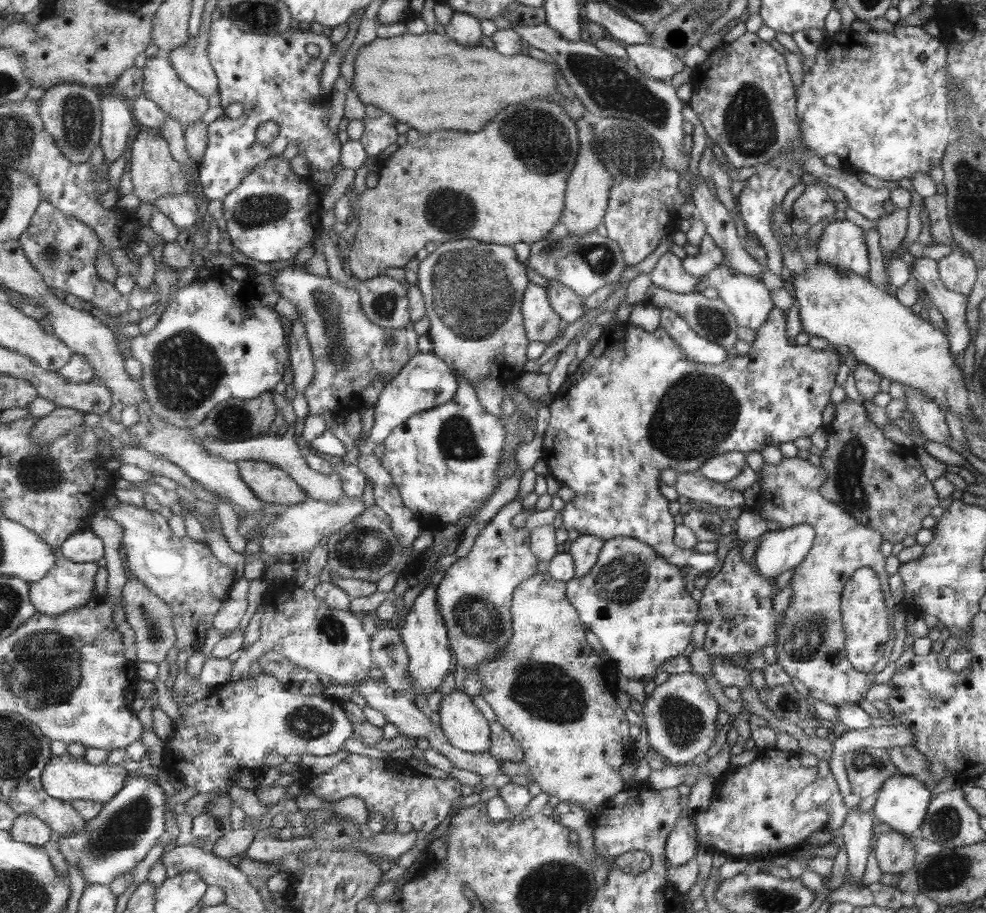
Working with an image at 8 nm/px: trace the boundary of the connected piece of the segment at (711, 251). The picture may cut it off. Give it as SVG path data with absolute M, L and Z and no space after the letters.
M705 233L698 245L698 251L693 256L686 256L681 264L687 274L700 278L717 268L722 261L722 252L715 246L712 238Z

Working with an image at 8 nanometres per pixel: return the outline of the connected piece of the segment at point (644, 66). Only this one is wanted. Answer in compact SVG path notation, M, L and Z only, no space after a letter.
M633 44L625 46L627 59L641 75L657 81L665 81L685 68L680 58L658 45Z

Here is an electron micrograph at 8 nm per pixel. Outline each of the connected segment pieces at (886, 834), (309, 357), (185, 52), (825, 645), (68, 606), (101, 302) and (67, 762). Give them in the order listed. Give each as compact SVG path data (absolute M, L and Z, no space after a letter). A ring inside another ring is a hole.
M882 828L876 833L875 846L872 848L874 851L874 859L876 860L881 872L888 872L889 874L900 874L906 870L911 870L917 866L916 850L908 841L909 837L897 831L887 830Z
M300 318L290 321L289 344L294 390L305 395L316 373L315 359L304 322Z
M202 21L199 35L168 56L179 77L207 98L220 93L220 79L209 58L209 37L211 23Z
M783 457L778 463L763 463L756 475L755 484L759 485L757 508L767 502L770 509L763 517L777 523L780 530L795 525L807 524L813 530L815 539L803 562L793 570L789 580L791 598L782 613L783 622L777 628L775 663L790 676L797 678L808 690L809 700L822 700L836 707L841 703L858 703L873 686L875 674L889 662L889 654L894 644L892 614L896 608L889 588L887 572L883 570L883 556L879 552L881 534L867 525L854 520L846 509L833 504L820 493L820 487L826 481L825 469L815 467L807 459ZM866 567L875 573L880 584L884 605L888 612L889 638L883 646L884 653L875 666L866 673L857 672L847 659L844 648L843 617L840 613L840 599L844 585L857 569Z
M55 548L57 550L57 564L55 564L52 571L44 579L30 584L31 602L40 613L45 613L46 615L64 615L65 612L72 611L75 607L83 606L97 596L95 593L95 576L97 576L99 566L95 563L77 565L63 556L60 548Z
M43 200L31 226L21 235L22 247L33 266L44 276L44 281L52 288L59 288L66 294L74 295L87 304L103 310L110 316L117 316L129 310L128 296L115 290L115 284L101 280L95 270L97 250L102 240L93 228L77 217L65 214L50 202Z
M68 754L61 756L52 755L50 763L43 772L44 788L56 799L65 801L96 800L103 804L108 803L123 788L125 782L133 775L125 770L123 764L109 765L104 762L99 765L87 763L82 757Z

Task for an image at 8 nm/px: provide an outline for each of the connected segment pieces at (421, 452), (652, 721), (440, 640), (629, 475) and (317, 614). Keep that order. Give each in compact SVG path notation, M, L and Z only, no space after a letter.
M457 376L457 382L459 382L459 388L453 400L443 406L414 414L411 418L408 418L401 424L401 426L398 426L389 435L385 444L384 454L380 458L383 466L391 473L394 484L399 488L405 506L411 509L411 512L416 515L425 527L433 529L445 528L451 524L460 523L461 520L465 520L465 518L471 518L471 516L476 516L478 514L481 506L490 499L493 490L497 488L496 472L501 464L501 460L503 460L503 448L505 448L506 429L504 428L503 418L493 416L492 413L480 403L480 397L478 396L476 388L471 385L470 382L467 382L464 376Z
M692 671L681 674L672 674L661 684L657 685L649 697L640 697L642 714L645 719L645 732L649 746L665 758L668 764L689 762L695 756L701 756L713 744L715 738L715 714L718 701L712 693L705 688L699 675Z
M427 586L418 595L415 603L411 606L402 628L402 638L409 654L408 676L412 678L414 685L411 694L424 694L424 698L431 698L431 694L445 682L445 676L451 670L453 656L451 656L451 644L449 641L449 628L445 623L444 616L440 613L437 604L437 586Z
M776 306L769 311L768 320L764 322L763 326L754 331L756 334L754 341L750 344L745 355L737 355L735 359L726 360L724 363L713 366L686 360L679 345L663 328L648 332L635 324L623 321L619 322L613 330L603 329L590 356L582 362L579 370L567 375L567 380L563 381L563 386L559 388L559 392L555 394L555 398L552 398L548 405L550 417L542 439L541 459L548 466L551 476L557 481L559 487L567 487L573 492L573 498L563 504L563 509L560 510L561 526L565 530L575 529L579 535L589 534L589 536L595 536L603 542L617 537L632 537L634 540L643 541L644 544L651 546L669 564L675 565L677 568L685 567L692 573L704 574L705 571L711 571L719 564L715 551L703 556L693 549L683 549L673 544L673 526L675 524L673 524L671 514L668 512L668 501L658 490L659 470L671 468L677 472L695 471L703 463L714 456L719 456L719 454L731 451L749 452L751 450L760 452L762 448L769 445L779 447L781 442L791 442L795 438L809 438L821 426L821 410L829 402L829 390L835 386L835 372L839 368L839 358L831 350L814 349L807 344L789 346L787 336L785 336L785 316L781 310L777 310Z
M301 586L289 596L289 601L283 604L273 603L268 596L265 598L263 606L266 612L261 620L260 637L234 663L236 675L232 680L245 680L251 672L251 662L269 651L277 651L297 666L325 674L341 685L357 685L369 679L376 662L372 655L372 638L365 631L360 615L351 610L329 608L315 591L305 591Z

